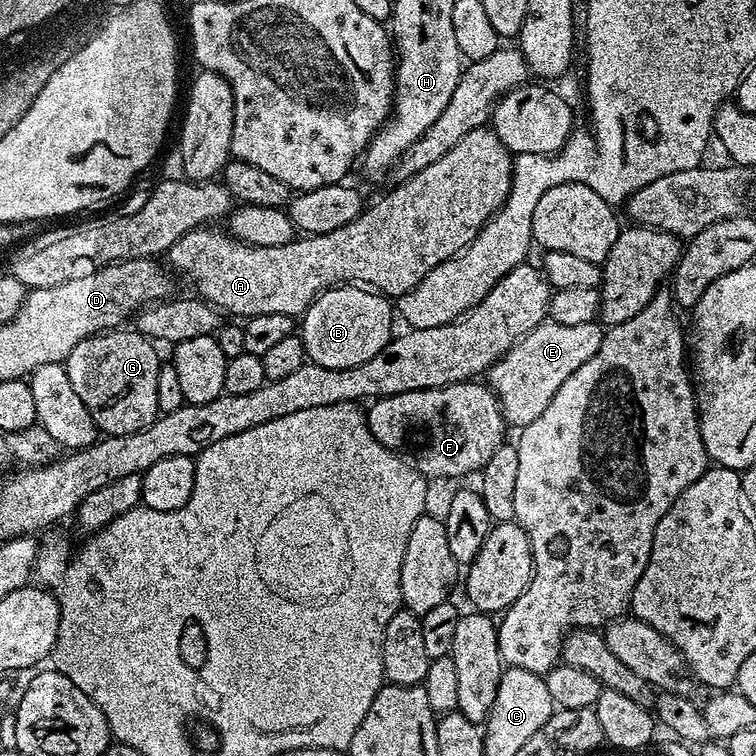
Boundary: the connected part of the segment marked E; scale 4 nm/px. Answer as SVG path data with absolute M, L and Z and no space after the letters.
M596 320L581 322L578 326L545 322L530 330L505 356L495 360L487 370L486 383L498 398L505 421L509 425L516 424L517 429L534 422L534 418L550 406L550 398L558 394L558 386L562 386L578 366L598 354L604 333L605 329Z

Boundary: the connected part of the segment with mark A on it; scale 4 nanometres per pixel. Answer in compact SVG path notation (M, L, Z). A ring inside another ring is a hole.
M491 127L475 128L470 130L470 134L466 134L466 138L462 138L462 142L458 142L458 146L454 146L454 150L449 150L443 158L438 158L438 162L426 166L426 170L422 170L422 174L414 174L414 178L397 183L393 192L386 193L381 200L376 200L373 204L371 201L360 213L360 216L354 218L354 222L346 222L346 226L338 226L338 230L330 230L326 234L318 234L317 236L305 235L303 238L292 240L286 246L250 246L246 242L233 238L223 227L201 226L182 234L182 238L178 238L178 242L174 242L174 246L168 248L166 260L171 271L177 277L185 276L196 287L195 295L199 299L208 304L213 304L221 313L227 314L229 312L232 315L229 317L232 318L247 318L258 314L286 314L296 318L307 310L327 288L335 288L341 284L353 283L357 286L371 286L375 291L389 298L399 298L402 294L414 290L418 286L418 282L422 282L422 278L426 278L426 274L430 274L430 270L434 270L434 266L446 262L452 256L459 256L470 242L474 242L474 238L489 218L495 212L499 212L510 194L513 159L513 153L509 152L508 147L500 141L498 134L492 131Z

